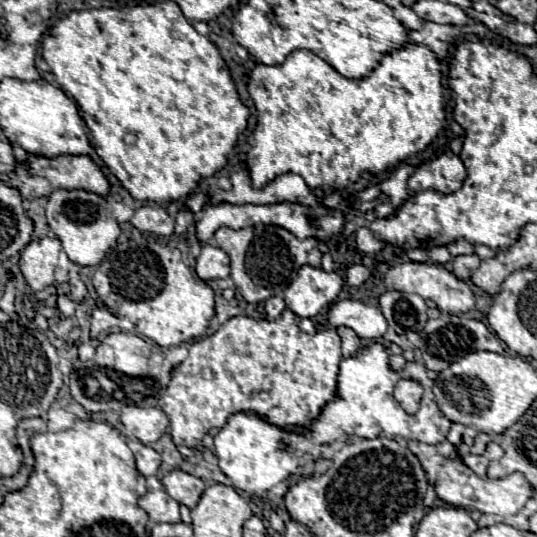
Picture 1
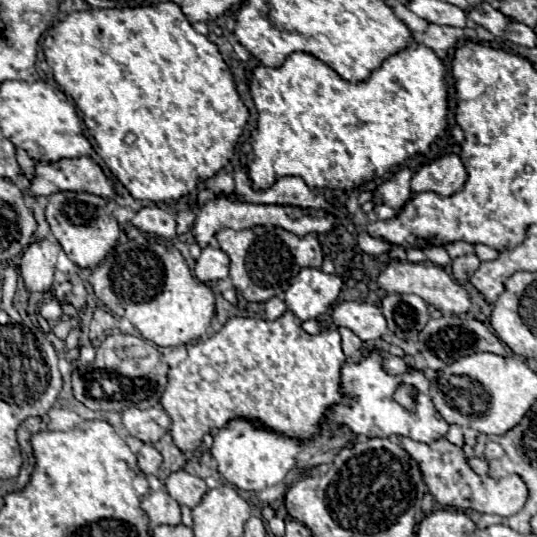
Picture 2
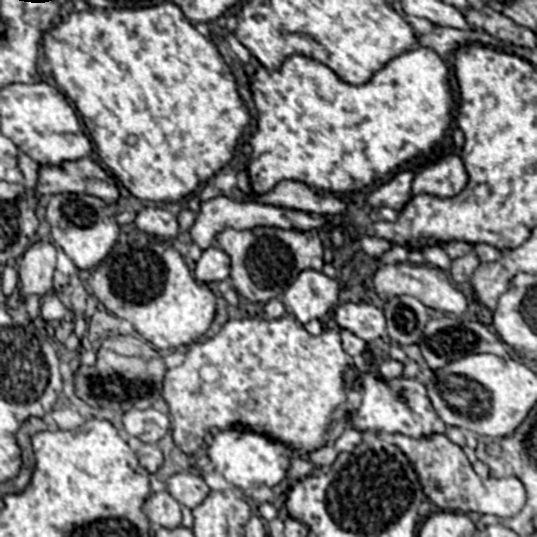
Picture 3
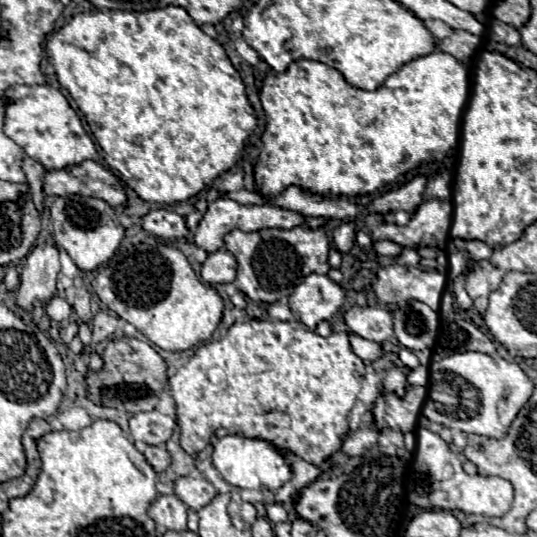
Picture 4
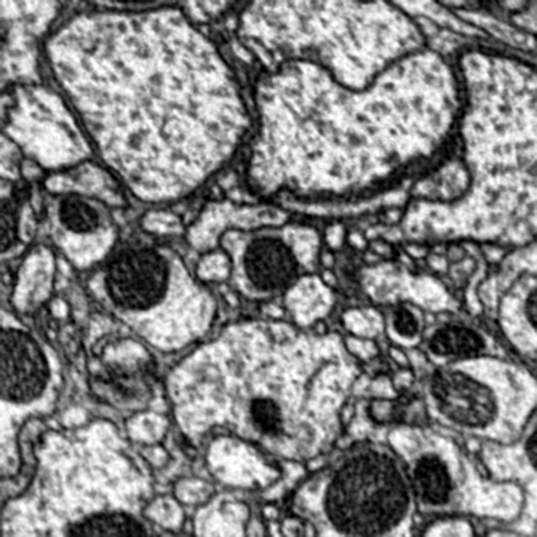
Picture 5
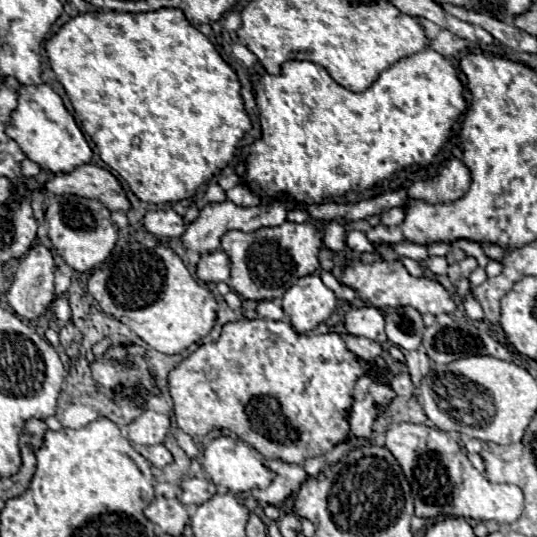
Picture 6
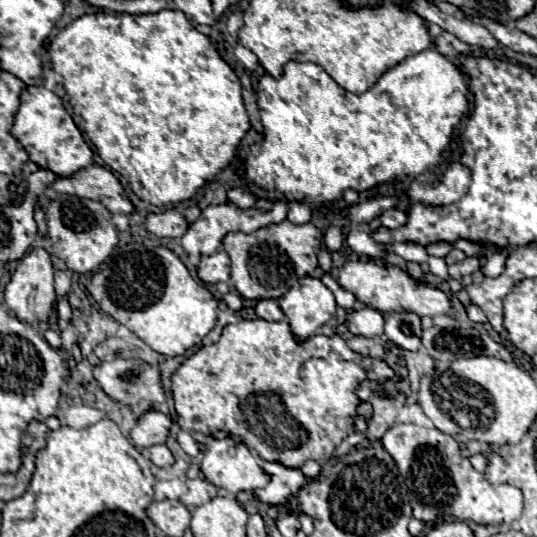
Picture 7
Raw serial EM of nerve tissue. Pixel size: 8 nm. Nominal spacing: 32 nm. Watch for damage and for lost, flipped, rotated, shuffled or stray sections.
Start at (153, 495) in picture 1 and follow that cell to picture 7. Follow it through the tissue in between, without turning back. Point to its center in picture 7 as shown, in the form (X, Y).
(172, 517)

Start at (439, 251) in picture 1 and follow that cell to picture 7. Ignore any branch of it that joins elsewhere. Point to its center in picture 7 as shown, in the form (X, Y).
(437, 266)

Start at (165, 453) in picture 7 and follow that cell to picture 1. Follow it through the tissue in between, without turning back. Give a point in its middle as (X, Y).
(148, 461)

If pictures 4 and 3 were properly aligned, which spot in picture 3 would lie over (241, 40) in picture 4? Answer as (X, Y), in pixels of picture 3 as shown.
(234, 38)

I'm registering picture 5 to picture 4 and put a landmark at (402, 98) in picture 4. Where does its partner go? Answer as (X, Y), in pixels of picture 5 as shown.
(390, 95)

